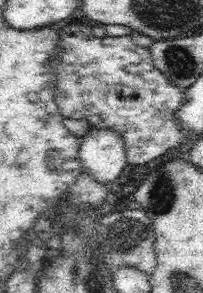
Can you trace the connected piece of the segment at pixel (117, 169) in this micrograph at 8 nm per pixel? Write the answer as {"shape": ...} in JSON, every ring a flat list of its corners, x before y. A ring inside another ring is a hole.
{"shape":[[92,129,83,137,78,158,85,171,102,184,118,180,127,163,123,138,112,129]]}

